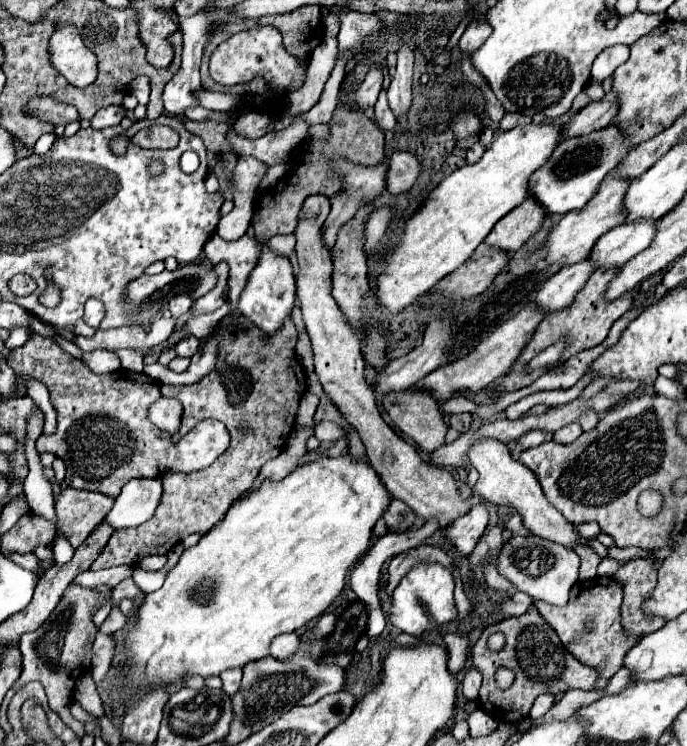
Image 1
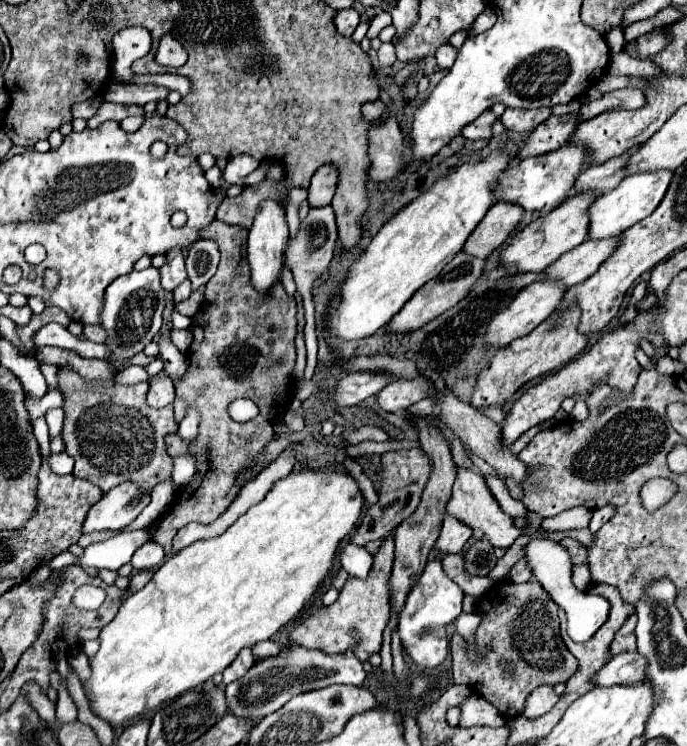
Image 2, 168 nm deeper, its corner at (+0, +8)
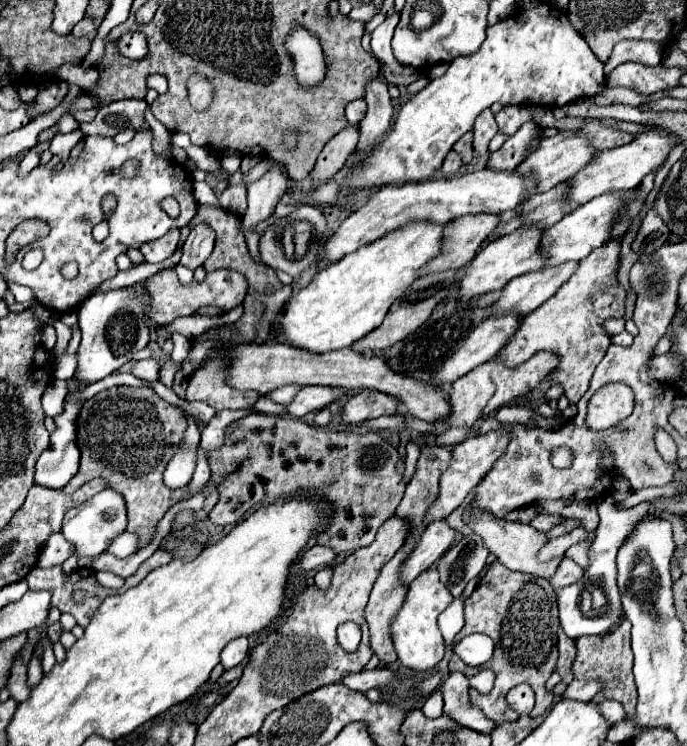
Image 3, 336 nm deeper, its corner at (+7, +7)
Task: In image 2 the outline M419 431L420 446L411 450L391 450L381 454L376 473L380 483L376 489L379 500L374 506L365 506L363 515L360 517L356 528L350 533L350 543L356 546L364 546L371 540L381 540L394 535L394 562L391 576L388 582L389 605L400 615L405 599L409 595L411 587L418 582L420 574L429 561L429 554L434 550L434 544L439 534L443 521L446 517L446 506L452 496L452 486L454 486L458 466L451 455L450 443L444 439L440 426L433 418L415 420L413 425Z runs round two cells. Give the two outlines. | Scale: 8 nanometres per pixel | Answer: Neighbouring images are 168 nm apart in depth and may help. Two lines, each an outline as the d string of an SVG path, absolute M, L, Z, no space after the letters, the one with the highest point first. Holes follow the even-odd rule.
M428 418L415 420L413 426L416 426L419 431L420 448L424 450L424 454L431 461L431 474L428 476L429 481L425 484L415 512L403 520L393 533L395 549L392 572L388 582L388 600L390 607L395 609L399 615L411 587L418 582L420 574L423 573L423 569L429 561L429 554L431 554L431 550L434 550L435 541L441 533L446 517L446 506L451 499L452 486L454 486L458 471L458 466L451 455L450 443L444 439L439 424L433 418Z
M420 447L411 448L411 450L391 450L381 454L376 465L376 473L380 483L379 488L376 489L379 500L374 506L365 506L360 521L350 533L350 543L356 546L364 546L371 540L381 540L392 535L401 522L415 512L425 484L429 481L431 461Z

